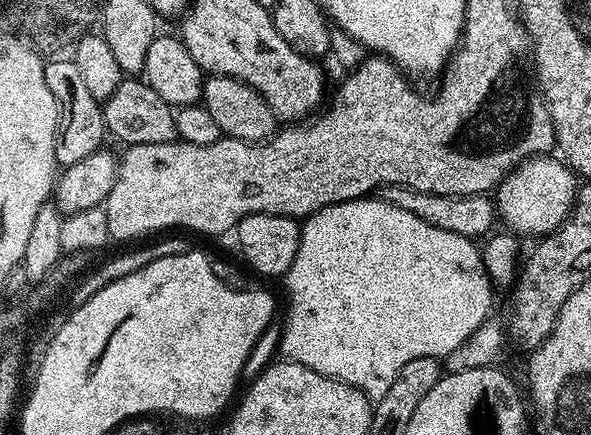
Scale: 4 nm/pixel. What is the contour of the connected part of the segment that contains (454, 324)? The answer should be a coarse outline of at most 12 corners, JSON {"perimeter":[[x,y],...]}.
{"perimeter":[[302,221],[282,359],[372,402],[492,315],[470,236]]}

